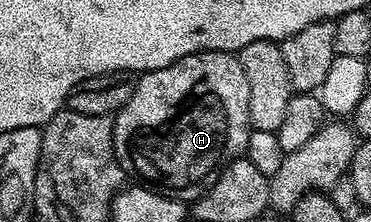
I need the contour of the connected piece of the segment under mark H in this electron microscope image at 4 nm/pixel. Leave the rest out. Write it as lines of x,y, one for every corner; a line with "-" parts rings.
199,51
162,69
143,72
137,79
136,88
112,119
114,153
120,167
125,176
133,175
133,180
171,199
195,201
212,188
229,163
248,150
250,85
246,85
240,60
227,51

